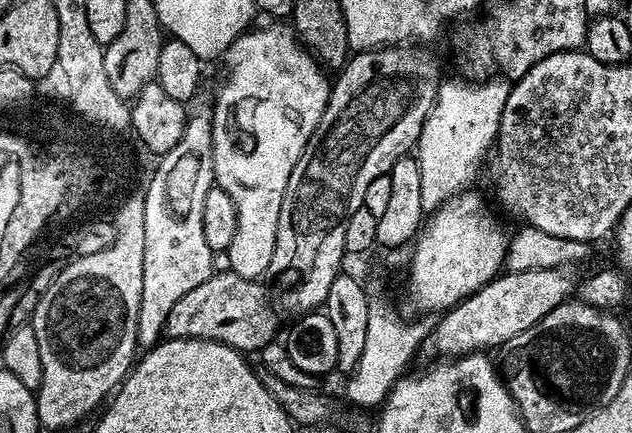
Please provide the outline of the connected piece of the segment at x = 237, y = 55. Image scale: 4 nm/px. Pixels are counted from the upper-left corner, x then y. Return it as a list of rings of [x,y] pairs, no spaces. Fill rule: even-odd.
[[[279,22],[272,24],[275,24],[272,28],[252,27],[227,47],[227,77],[215,96],[215,108],[210,109],[215,182],[233,198],[233,206],[237,206],[237,234],[233,234],[225,259],[231,263],[230,271],[249,280],[259,280],[269,262],[273,262],[277,218],[281,218],[281,202],[285,198],[285,186],[289,186],[289,174],[293,174],[293,166],[297,166],[309,138],[317,130],[321,114],[325,114],[332,86],[323,65],[300,44],[294,31],[290,27],[282,28]]]

